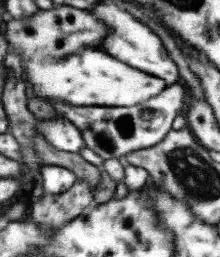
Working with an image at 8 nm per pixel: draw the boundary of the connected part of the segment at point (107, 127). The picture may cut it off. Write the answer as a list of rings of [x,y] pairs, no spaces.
[[[176,83],[164,90],[160,96],[148,100],[146,104],[138,104],[136,108],[80,108],[72,106],[66,102],[52,100],[54,109],[65,118],[70,118],[77,126],[77,129],[83,134],[86,147],[96,151],[96,154],[102,155],[106,160],[117,158],[122,160],[136,150],[150,148],[159,142],[162,142],[166,135],[172,130],[172,124],[176,116],[182,113],[186,105],[184,93],[188,92],[182,83]]]

